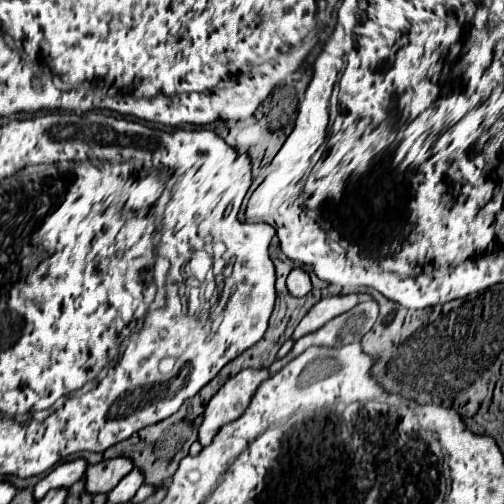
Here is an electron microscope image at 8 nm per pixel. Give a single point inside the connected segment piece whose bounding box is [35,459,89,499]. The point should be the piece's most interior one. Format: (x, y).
(64, 475)

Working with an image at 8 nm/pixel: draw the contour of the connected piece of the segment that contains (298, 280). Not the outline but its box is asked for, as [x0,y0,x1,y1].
[287,269,311,297]

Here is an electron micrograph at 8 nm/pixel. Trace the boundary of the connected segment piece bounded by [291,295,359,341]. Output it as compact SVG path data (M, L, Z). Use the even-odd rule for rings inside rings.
M337 295L337 297L325 297L321 299L303 319L301 323L297 325L297 329L293 331L291 339L297 341L301 339L303 335L307 333L313 333L317 331L319 327L323 327L327 321L331 321L333 317L337 315L343 315L347 313L353 305L359 303L359 297L357 295Z

